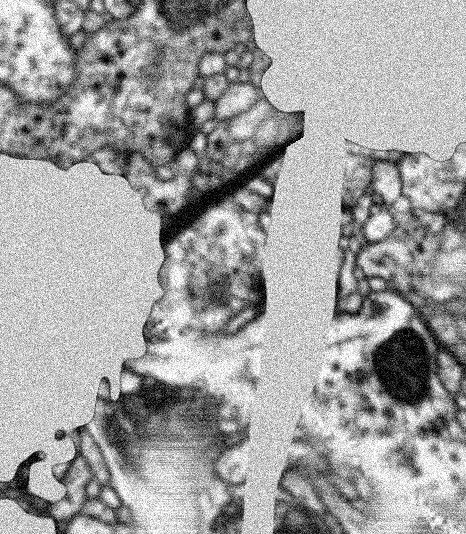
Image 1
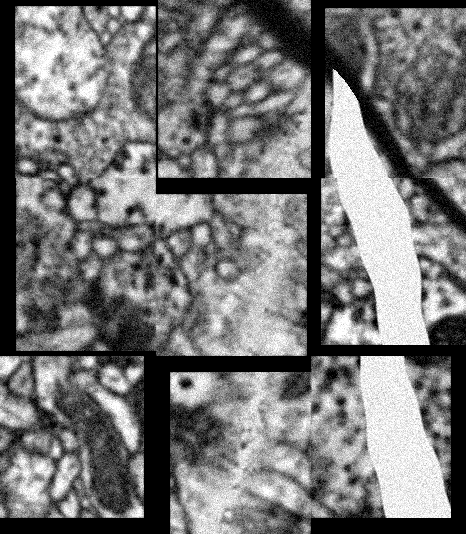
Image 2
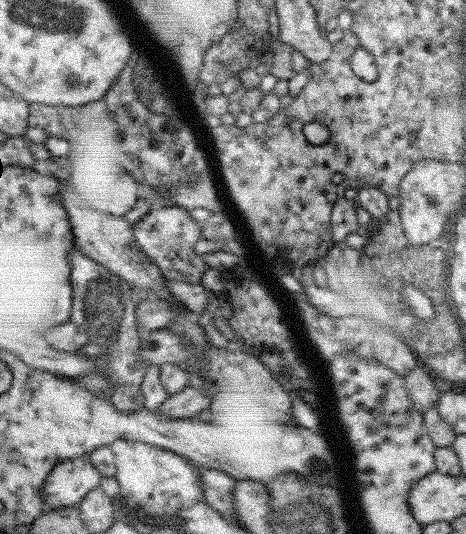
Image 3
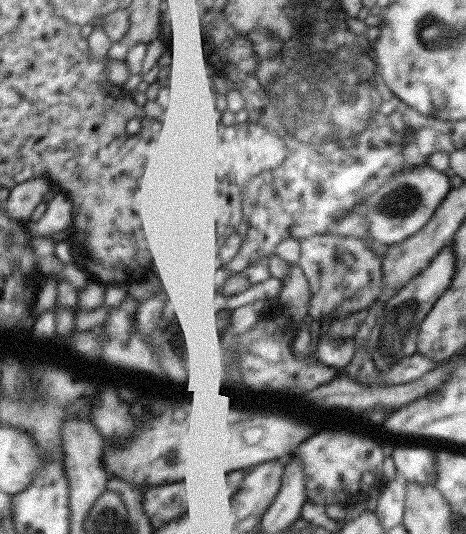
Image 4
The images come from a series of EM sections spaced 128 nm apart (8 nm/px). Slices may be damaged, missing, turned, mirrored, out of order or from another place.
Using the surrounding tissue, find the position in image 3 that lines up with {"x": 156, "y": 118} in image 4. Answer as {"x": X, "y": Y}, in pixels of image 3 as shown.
{"x": 260, "y": 116}

